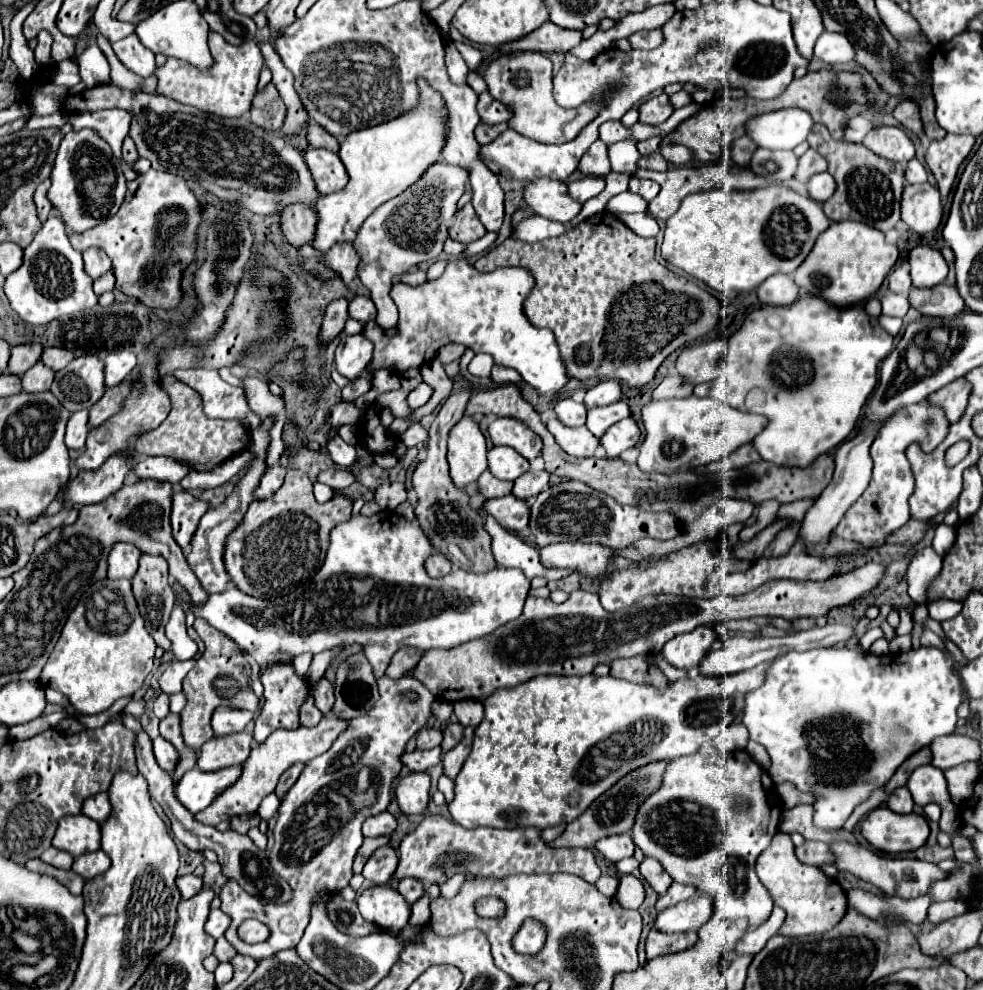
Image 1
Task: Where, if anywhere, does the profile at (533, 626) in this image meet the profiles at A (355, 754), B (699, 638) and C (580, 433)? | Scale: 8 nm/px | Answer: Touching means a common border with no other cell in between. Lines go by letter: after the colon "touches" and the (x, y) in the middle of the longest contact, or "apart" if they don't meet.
A: touches (425, 687)
B: touches (685, 632)
C: apart

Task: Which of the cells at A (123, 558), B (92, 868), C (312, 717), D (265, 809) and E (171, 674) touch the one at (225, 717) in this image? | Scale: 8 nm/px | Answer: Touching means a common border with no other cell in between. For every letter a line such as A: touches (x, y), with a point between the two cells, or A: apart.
A: apart
B: apart
C: apart
D: apart
E: apart

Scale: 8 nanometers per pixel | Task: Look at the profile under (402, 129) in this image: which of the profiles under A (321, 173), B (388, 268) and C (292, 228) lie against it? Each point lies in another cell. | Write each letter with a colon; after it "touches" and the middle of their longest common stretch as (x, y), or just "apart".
A: touches (347, 177)
B: touches (394, 197)
C: touches (315, 224)

